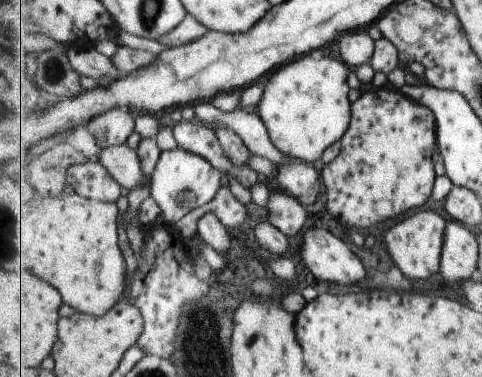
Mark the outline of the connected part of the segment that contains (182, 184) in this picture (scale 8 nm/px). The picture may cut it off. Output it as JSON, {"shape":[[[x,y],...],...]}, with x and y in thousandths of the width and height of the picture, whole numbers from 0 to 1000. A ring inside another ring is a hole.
{"shape":[[[369,387],[363,395],[336,403],[317,464],[313,467],[313,477],[313,520],[332,554],[332,576],[344,592],[353,592],[361,599],[369,599],[371,584],[382,581],[384,573],[394,568],[402,554],[419,552],[425,541],[442,536],[461,499],[459,448],[452,448],[427,416]]]}

